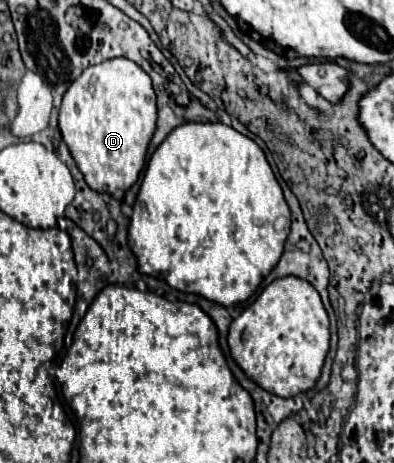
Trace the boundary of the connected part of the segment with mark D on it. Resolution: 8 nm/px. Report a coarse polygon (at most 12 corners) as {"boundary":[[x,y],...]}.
{"boundary":[[86,68],[58,126],[86,184],[128,190],[156,128],[150,76]]}

